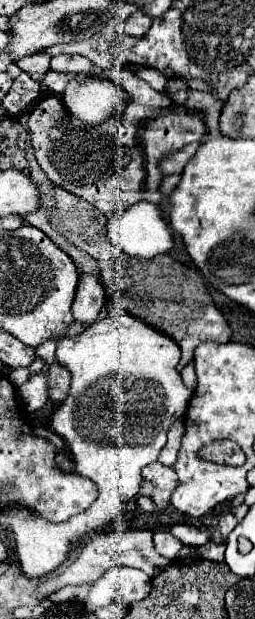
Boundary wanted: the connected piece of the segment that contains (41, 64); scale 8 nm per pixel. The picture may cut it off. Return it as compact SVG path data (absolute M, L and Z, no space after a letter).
M40 52L40 54L32 54L32 56L26 56L26 58L20 58L16 62L20 66L20 70L24 70L26 74L44 74L48 72L48 64L50 64L50 58L46 52Z

